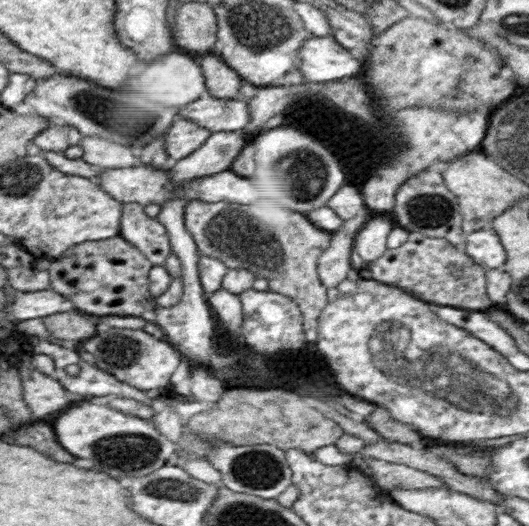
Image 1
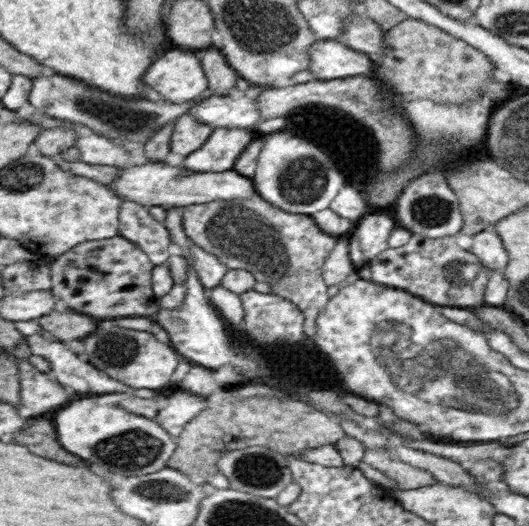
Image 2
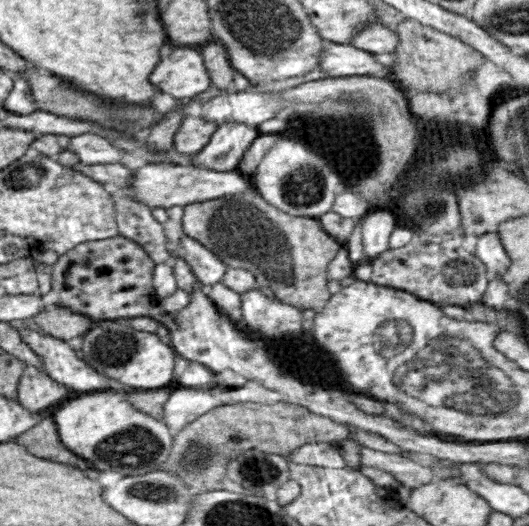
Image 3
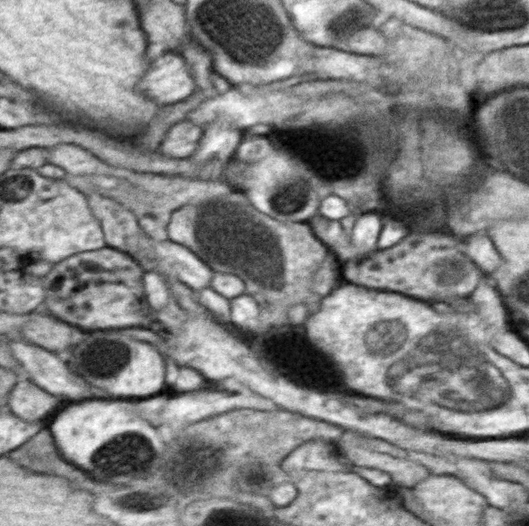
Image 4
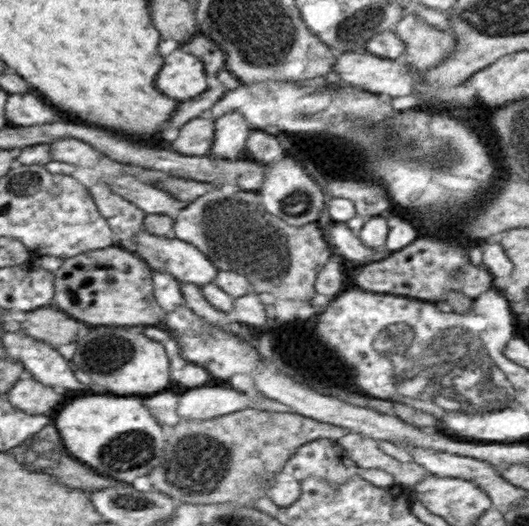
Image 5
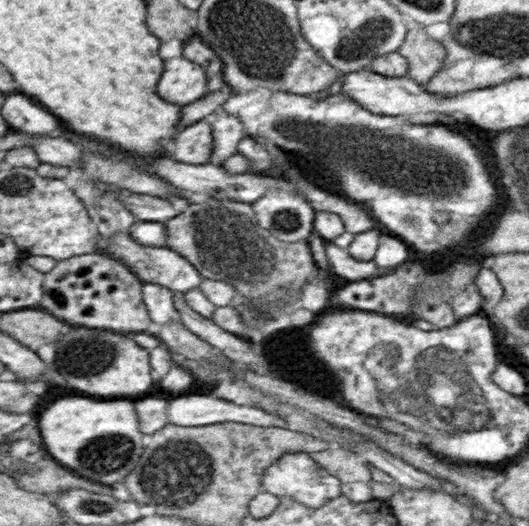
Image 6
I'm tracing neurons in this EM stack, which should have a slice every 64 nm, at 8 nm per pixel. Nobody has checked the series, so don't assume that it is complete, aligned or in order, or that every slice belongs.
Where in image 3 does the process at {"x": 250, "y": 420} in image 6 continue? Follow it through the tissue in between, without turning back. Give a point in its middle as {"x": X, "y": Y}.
{"x": 185, "y": 406}

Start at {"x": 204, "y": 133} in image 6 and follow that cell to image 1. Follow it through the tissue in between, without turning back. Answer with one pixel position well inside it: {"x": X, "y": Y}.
{"x": 183, "y": 138}

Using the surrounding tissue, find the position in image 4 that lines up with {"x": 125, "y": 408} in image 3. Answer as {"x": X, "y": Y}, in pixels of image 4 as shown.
{"x": 119, "y": 418}

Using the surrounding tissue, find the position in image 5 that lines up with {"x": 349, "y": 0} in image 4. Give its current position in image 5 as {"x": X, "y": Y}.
{"x": 360, "y": 1}

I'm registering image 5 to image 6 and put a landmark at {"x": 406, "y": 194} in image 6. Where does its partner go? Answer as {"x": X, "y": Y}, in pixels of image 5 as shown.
{"x": 415, "y": 176}

